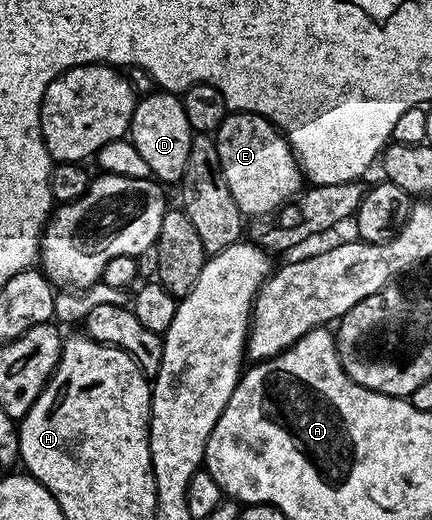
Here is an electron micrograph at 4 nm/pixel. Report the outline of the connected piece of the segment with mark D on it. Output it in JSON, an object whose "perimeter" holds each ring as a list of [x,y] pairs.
{"perimeter":[[[157,90],[149,96],[137,99],[132,115],[130,139],[138,154],[142,154],[143,160],[146,161],[149,173],[157,181],[165,185],[175,185],[183,180],[186,162],[190,158],[190,142],[193,135],[190,122],[186,122],[186,110],[182,110],[179,95]]]}

